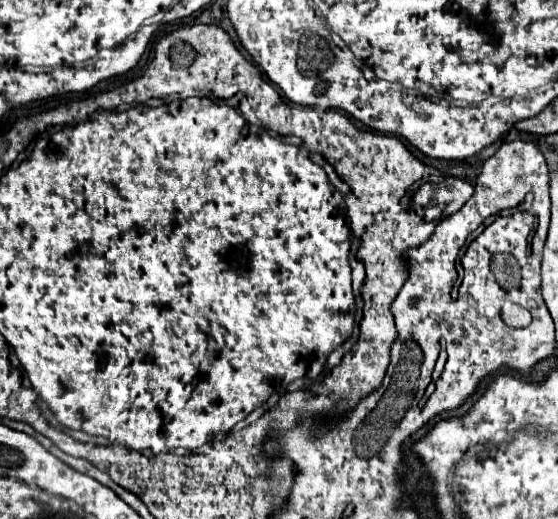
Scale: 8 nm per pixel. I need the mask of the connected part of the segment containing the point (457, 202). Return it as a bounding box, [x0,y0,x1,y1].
[414,176,474,215]

